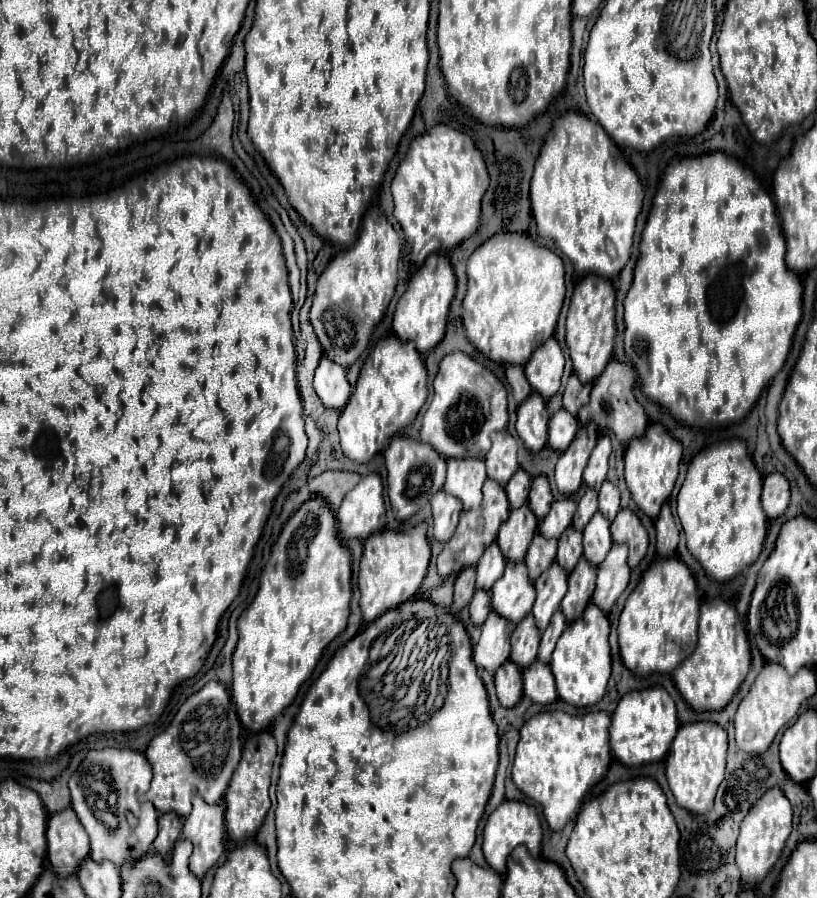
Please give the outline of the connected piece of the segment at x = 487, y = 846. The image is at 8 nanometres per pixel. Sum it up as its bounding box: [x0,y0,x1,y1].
[482,801,542,873]

